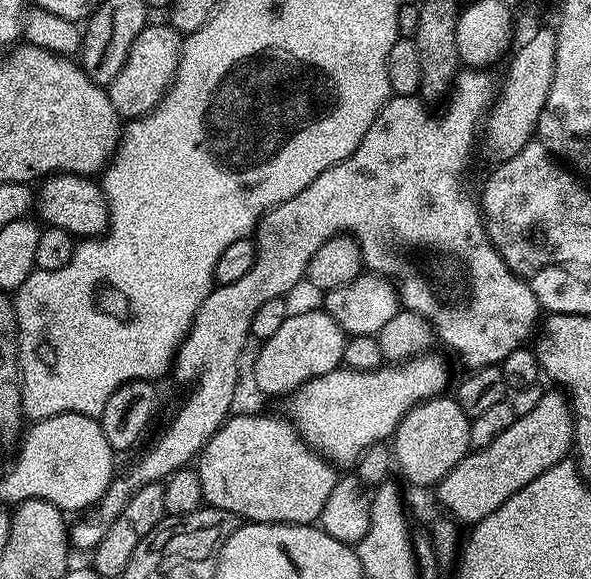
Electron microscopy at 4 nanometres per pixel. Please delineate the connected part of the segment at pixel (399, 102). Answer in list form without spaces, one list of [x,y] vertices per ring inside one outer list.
[[[478,68],[459,69],[445,103],[446,111],[439,118],[430,114],[431,107],[421,97],[397,94],[387,98],[376,120],[372,120],[372,128],[368,128],[364,140],[360,140],[352,156],[320,172],[320,176],[316,176],[304,192],[273,206],[258,221],[258,255],[252,268],[248,268],[248,273],[241,280],[236,280],[236,284],[215,285],[204,304],[200,304],[186,339],[178,345],[172,375],[178,382],[194,382],[186,399],[179,404],[170,427],[160,431],[151,440],[150,447],[127,468],[126,474],[119,473],[106,494],[78,518],[82,519],[75,526],[73,523],[69,527],[69,545],[75,551],[95,550],[100,540],[104,540],[104,532],[112,528],[112,520],[124,512],[124,504],[128,504],[128,500],[132,500],[134,493],[144,488],[144,484],[162,482],[172,472],[189,467],[197,459],[206,442],[231,417],[230,405],[238,390],[238,361],[242,358],[246,342],[251,341],[250,325],[252,316],[256,316],[256,308],[267,300],[289,295],[289,290],[306,278],[312,256],[316,256],[316,252],[320,252],[322,245],[330,238],[349,236],[355,239],[362,253],[363,267],[393,282],[401,305],[428,319],[435,339],[443,342],[466,365],[467,371],[499,365],[508,352],[516,352],[516,348],[531,341],[540,322],[536,296],[532,288],[528,288],[528,284],[517,278],[508,264],[504,264],[488,236],[475,195],[473,198],[466,191],[465,170],[469,168],[470,157],[474,154],[474,137],[477,134],[479,137],[480,123],[496,97],[496,78],[494,82],[490,72]]]

